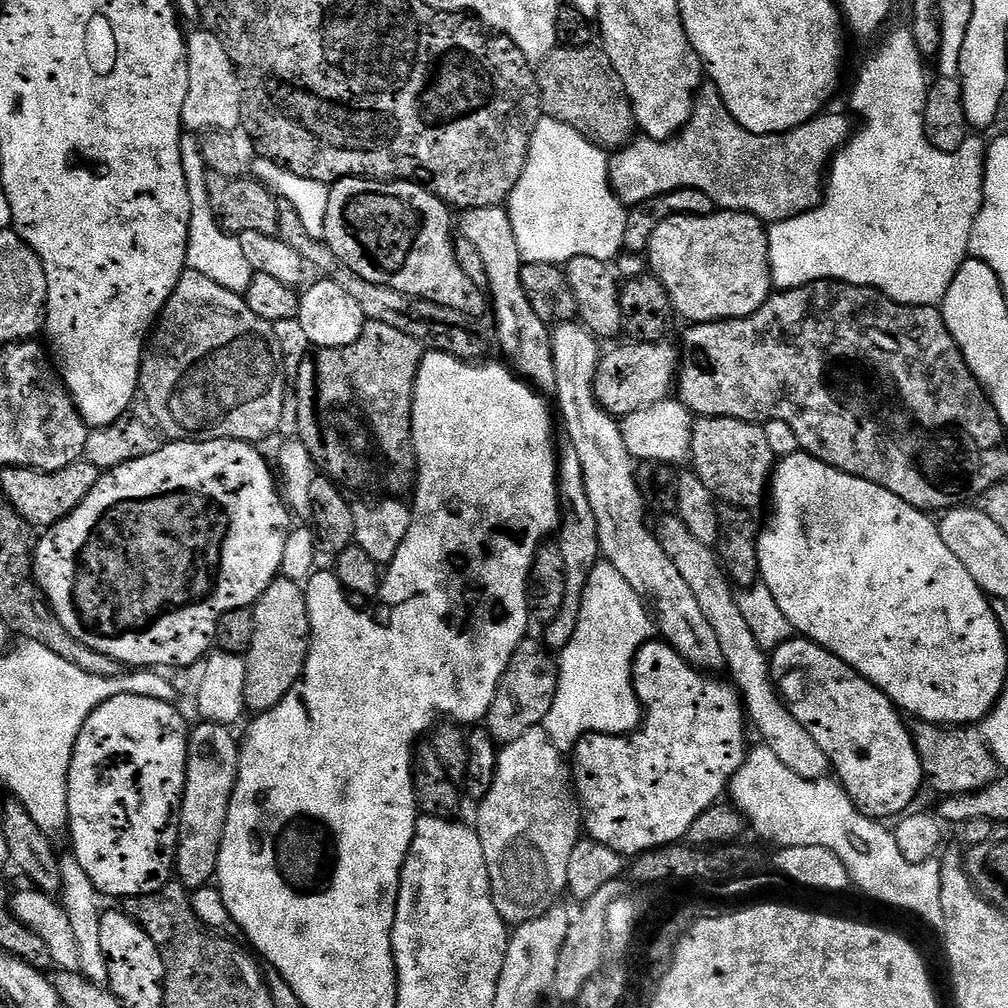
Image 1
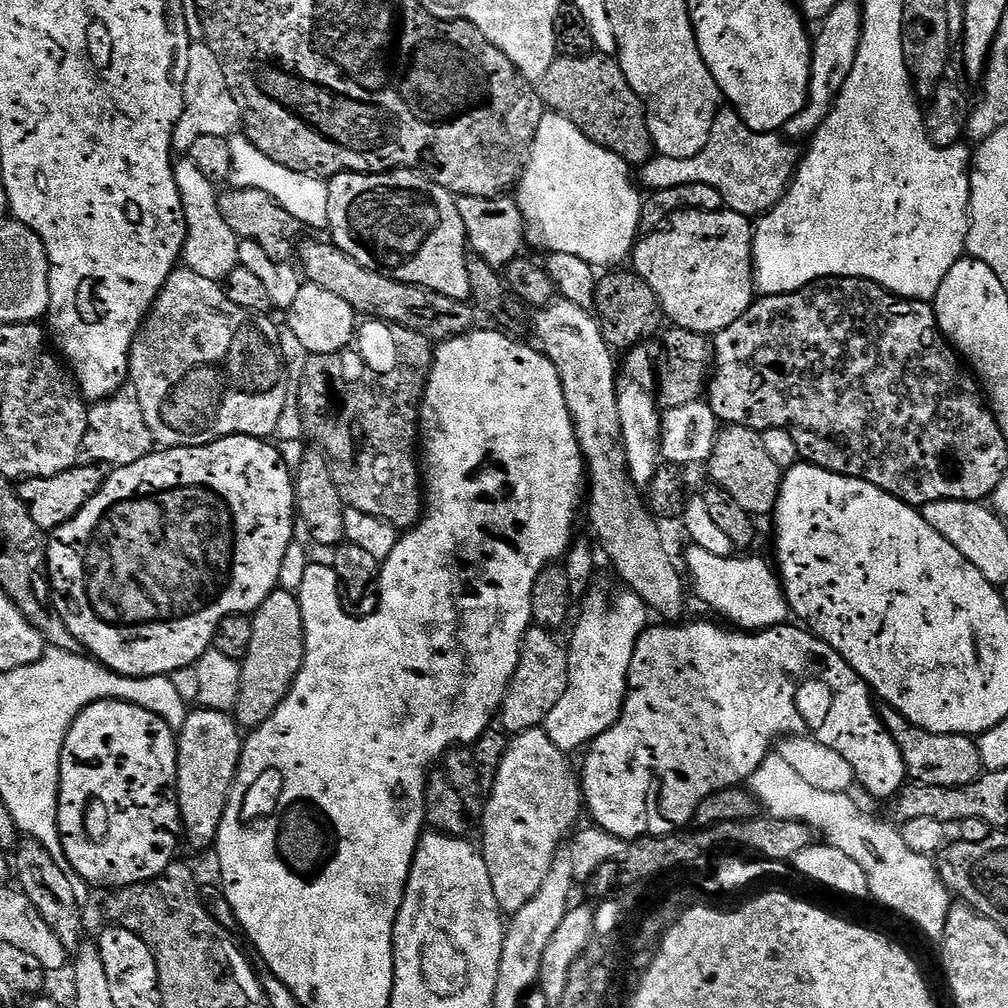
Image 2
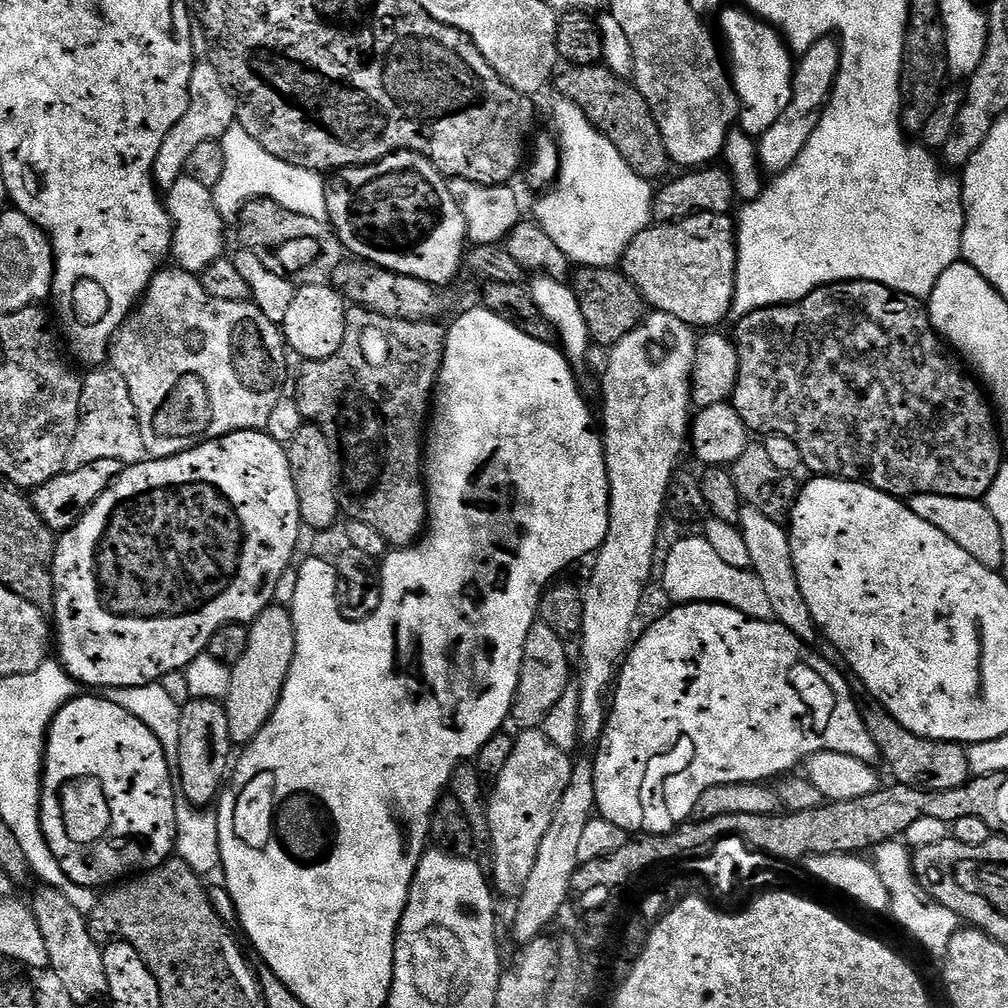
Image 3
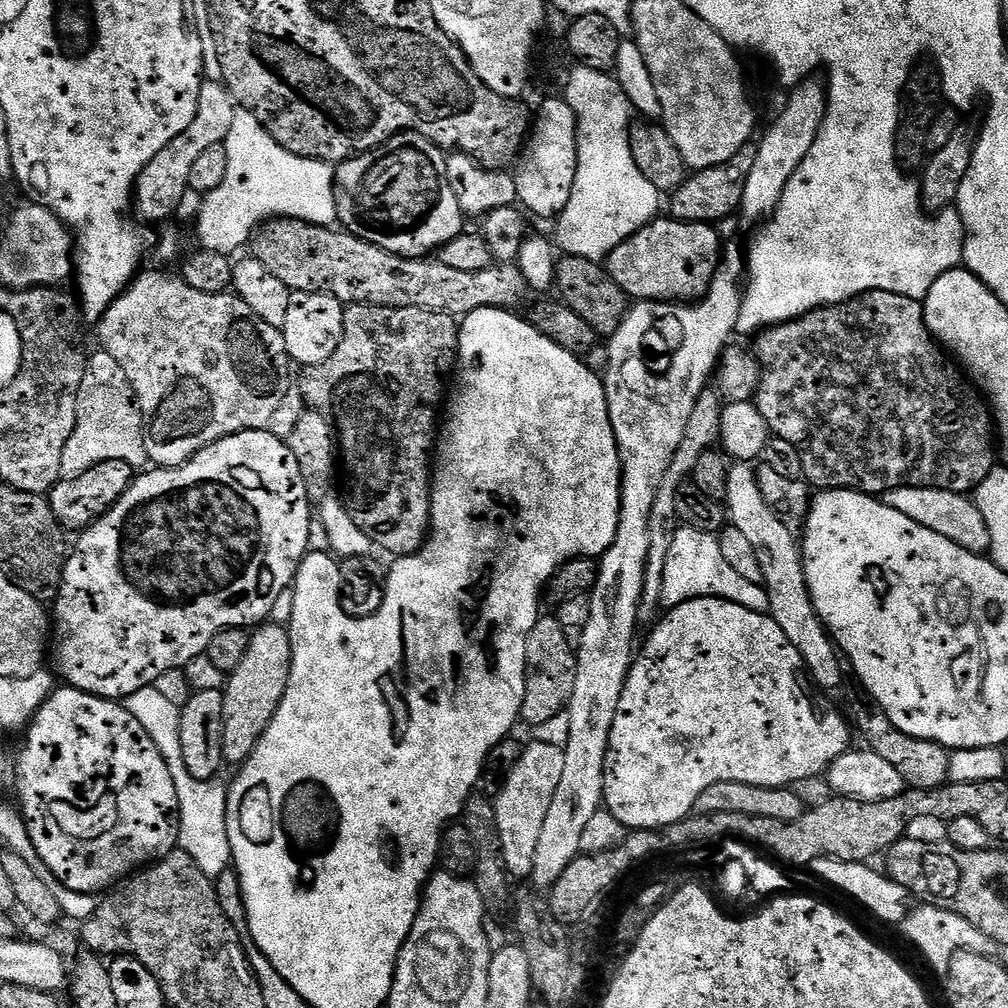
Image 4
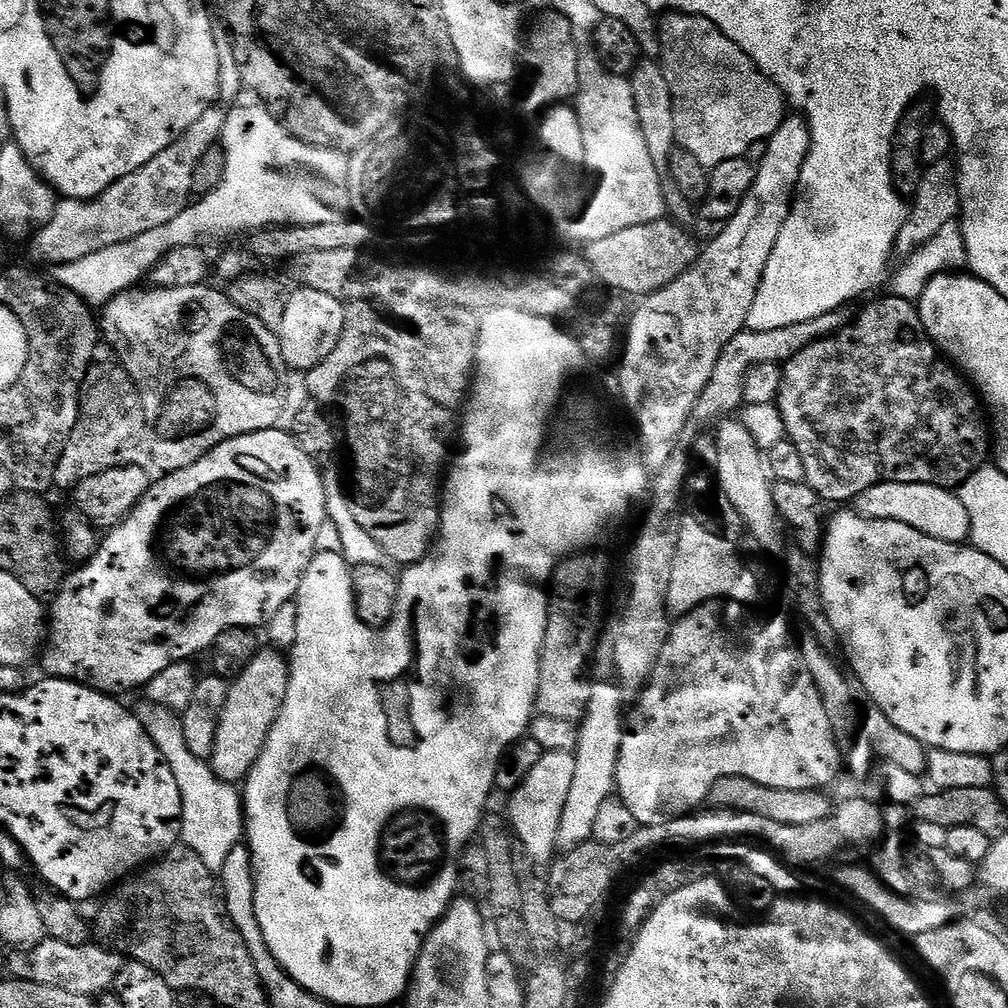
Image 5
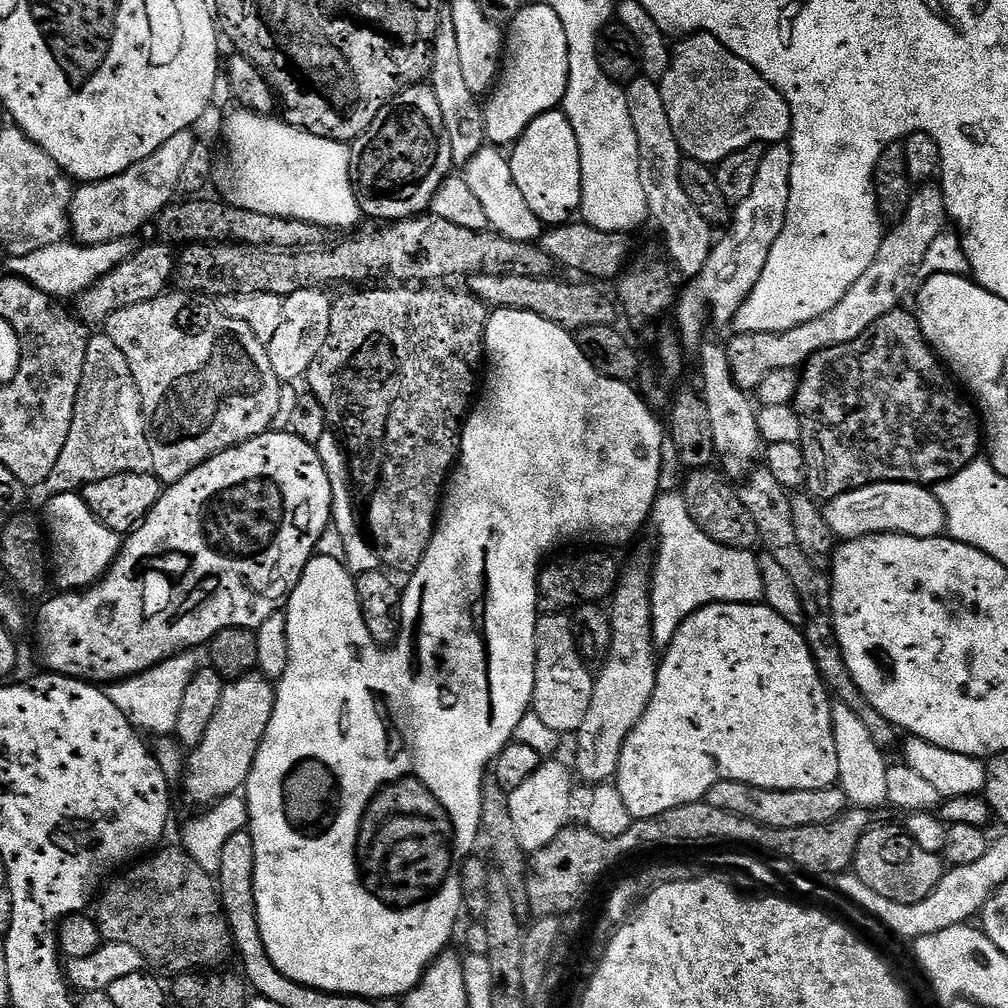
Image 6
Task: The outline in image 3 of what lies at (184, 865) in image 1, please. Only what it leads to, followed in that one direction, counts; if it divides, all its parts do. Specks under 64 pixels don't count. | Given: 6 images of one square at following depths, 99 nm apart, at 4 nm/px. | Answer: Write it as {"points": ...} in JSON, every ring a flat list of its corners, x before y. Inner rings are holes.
{"points":[[191,699,183,705,180,709,178,746,180,749,175,767,178,769,178,788,183,799,197,806,215,805,229,779,230,765,234,760,230,722,223,703,219,700]]}

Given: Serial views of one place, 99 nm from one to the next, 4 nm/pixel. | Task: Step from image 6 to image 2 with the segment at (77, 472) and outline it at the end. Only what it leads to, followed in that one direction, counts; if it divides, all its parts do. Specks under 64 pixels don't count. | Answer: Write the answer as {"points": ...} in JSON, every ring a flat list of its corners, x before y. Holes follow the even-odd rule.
{"points":[[128,382,106,400,93,403,88,409,88,425,82,453,85,461,97,466,125,468,154,451,154,441,146,418,142,418,142,402,138,402,138,390]]}

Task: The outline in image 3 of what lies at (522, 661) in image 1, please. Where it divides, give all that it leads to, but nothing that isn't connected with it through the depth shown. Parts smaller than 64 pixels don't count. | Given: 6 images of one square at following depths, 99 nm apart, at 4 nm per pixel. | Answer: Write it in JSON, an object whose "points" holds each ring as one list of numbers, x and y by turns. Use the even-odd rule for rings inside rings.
{"points":[[537,623,530,630,530,634,526,634,518,690,512,703,513,713,510,717,511,723,517,724,517,729,539,729,546,722,550,710,558,706,560,697,566,694,571,681,568,679,572,676,572,668,568,665,568,647,566,641,554,634,554,630,550,630,550,626,545,624]]}

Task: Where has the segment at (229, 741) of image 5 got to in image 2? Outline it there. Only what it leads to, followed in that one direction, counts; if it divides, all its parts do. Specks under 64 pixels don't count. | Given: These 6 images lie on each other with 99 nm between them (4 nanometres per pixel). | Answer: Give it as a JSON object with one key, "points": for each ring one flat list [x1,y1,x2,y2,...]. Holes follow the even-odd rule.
{"points":[[277,587,251,613,254,638,250,641,250,654,240,665,240,689,234,709,234,719,241,729,260,728,278,710,278,706,292,689,297,674,304,665,304,623,300,597,295,591]]}

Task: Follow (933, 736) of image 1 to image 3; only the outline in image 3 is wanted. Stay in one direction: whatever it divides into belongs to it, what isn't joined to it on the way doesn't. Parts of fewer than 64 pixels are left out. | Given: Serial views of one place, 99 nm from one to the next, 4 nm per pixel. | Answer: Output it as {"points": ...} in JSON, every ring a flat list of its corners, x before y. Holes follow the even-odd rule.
{"points":[[864,687,855,689,855,700,860,711,862,722,877,743,880,751,879,759,888,763,892,771,892,780,897,784,905,784,911,788,921,788,923,792,941,792,954,790,968,783,968,753,965,745,956,744,952,740,927,740,906,730,870,695]]}

